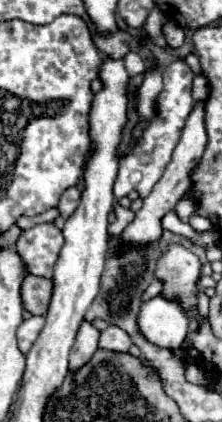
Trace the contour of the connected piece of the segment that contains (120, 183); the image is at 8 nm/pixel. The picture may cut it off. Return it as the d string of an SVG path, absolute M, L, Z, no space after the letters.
M182 59L170 63L164 69L164 91L160 93L160 97L156 101L158 113L156 113L154 121L148 125L148 129L144 131L144 135L138 139L136 147L122 161L119 161L116 187L114 187L116 199L120 199L120 195L128 195L132 189L136 189L140 193L140 197L144 199L152 191L154 183L160 179L162 171L166 169L166 165L172 159L172 151L180 139L186 117L194 107L192 79L194 79L194 73L190 71L190 67Z

